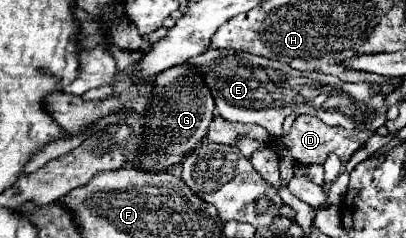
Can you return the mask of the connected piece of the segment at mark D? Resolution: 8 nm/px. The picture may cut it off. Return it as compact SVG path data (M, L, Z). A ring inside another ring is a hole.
M301 115L301 117L297 117L297 121L289 129L289 133L283 137L281 145L291 151L291 157L299 165L313 165L313 163L323 165L331 153L335 153L341 159L341 163L347 163L351 159L351 155L367 143L367 139L371 135L373 133L369 133L369 131L349 131L343 127L329 127L321 119Z

